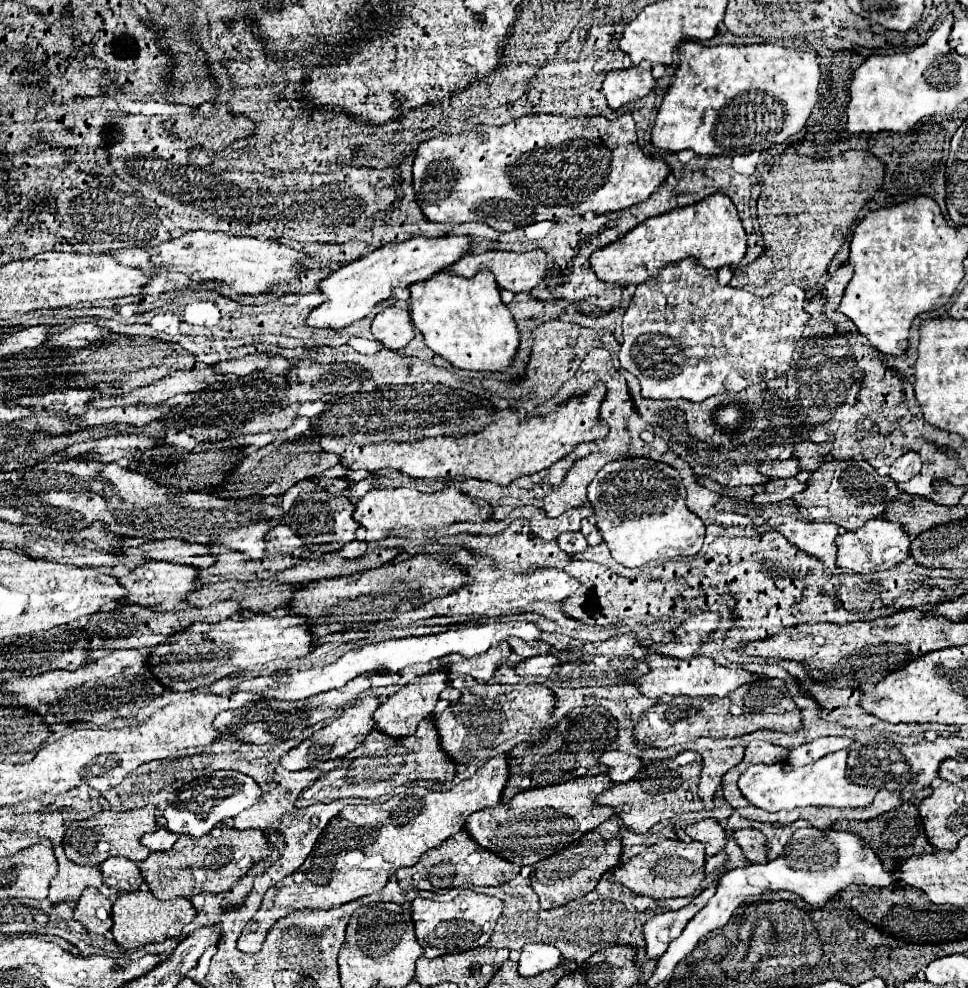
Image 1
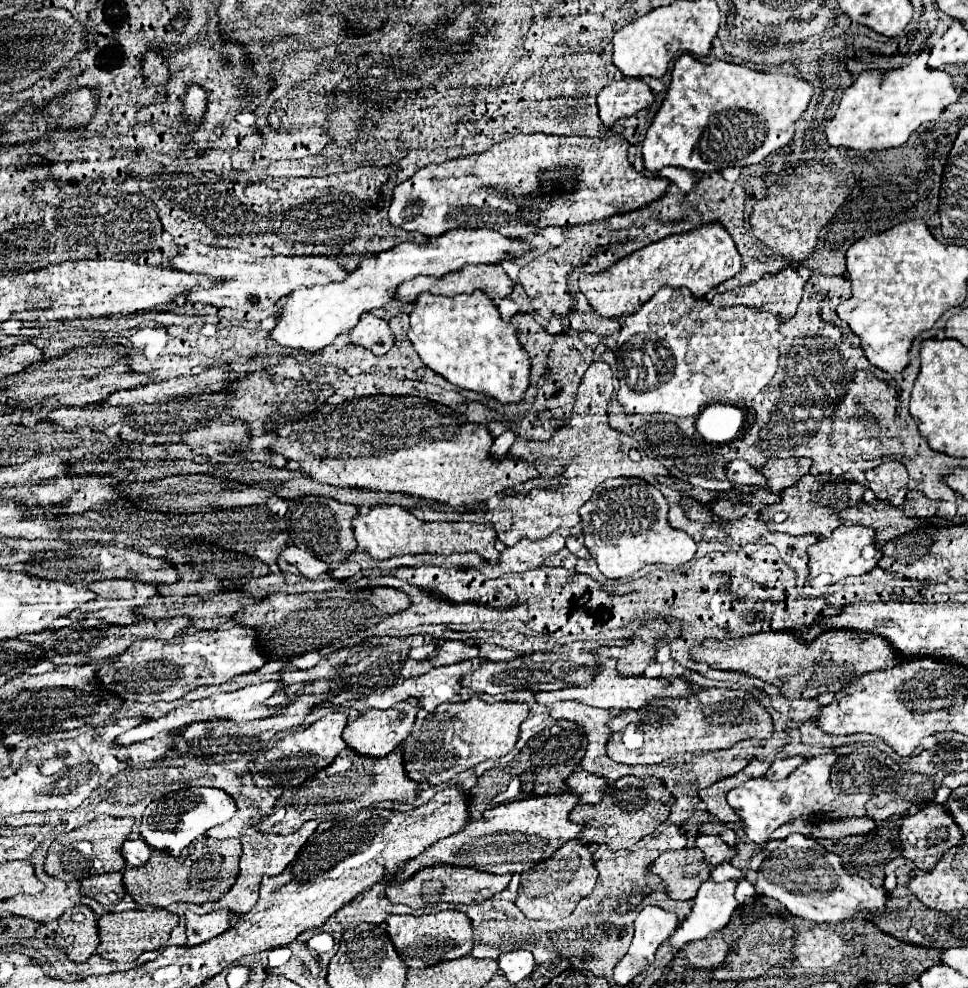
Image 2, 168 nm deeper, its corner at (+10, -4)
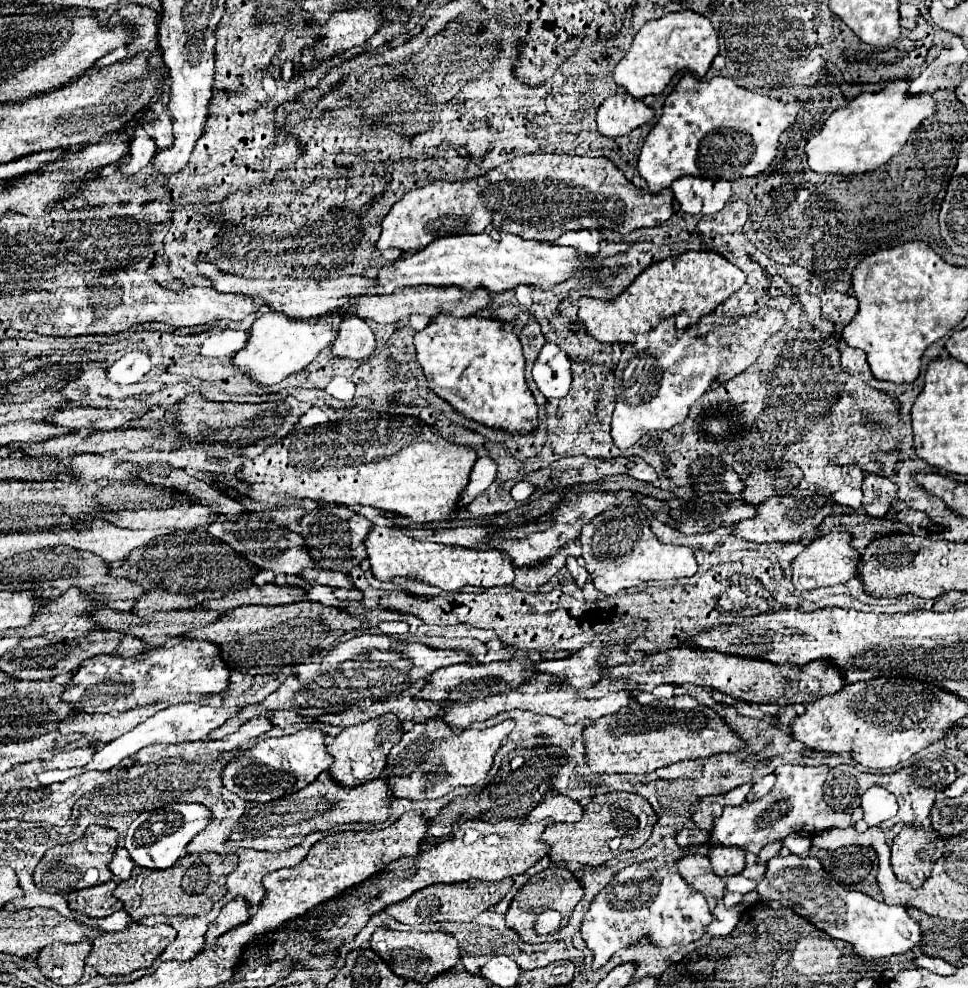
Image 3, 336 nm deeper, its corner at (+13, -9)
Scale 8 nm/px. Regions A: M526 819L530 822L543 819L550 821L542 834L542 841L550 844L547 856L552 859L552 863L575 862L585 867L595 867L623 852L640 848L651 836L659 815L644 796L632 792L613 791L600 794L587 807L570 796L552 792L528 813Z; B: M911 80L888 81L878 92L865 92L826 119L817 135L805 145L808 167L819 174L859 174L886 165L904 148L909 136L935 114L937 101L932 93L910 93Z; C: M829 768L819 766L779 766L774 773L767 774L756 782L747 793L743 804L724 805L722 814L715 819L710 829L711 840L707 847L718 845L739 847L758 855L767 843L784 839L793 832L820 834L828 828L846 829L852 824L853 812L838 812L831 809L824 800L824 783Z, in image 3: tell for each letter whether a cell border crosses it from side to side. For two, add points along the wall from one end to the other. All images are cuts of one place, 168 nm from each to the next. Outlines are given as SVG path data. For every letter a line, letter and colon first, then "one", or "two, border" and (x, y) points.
A: two, border (584, 807), (582, 816), (577, 821), (550, 823)
B: one
C: two, border (774, 773), (776, 778), (773, 787), (761, 797), (746, 801)

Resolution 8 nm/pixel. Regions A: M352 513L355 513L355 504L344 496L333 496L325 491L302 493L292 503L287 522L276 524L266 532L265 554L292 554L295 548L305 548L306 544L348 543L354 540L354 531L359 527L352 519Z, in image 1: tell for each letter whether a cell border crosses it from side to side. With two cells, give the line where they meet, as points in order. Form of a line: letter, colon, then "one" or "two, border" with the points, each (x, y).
A: two, border (286, 522), (296, 533), (306, 543)

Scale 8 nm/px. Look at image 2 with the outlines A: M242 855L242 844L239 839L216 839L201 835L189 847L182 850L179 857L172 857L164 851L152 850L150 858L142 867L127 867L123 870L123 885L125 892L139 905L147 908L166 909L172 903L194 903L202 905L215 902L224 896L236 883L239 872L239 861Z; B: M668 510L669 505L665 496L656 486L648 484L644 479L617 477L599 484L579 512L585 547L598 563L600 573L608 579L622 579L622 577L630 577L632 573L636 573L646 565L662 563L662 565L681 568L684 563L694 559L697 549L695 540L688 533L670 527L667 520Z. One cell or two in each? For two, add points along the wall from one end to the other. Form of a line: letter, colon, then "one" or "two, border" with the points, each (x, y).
A: one
B: one

